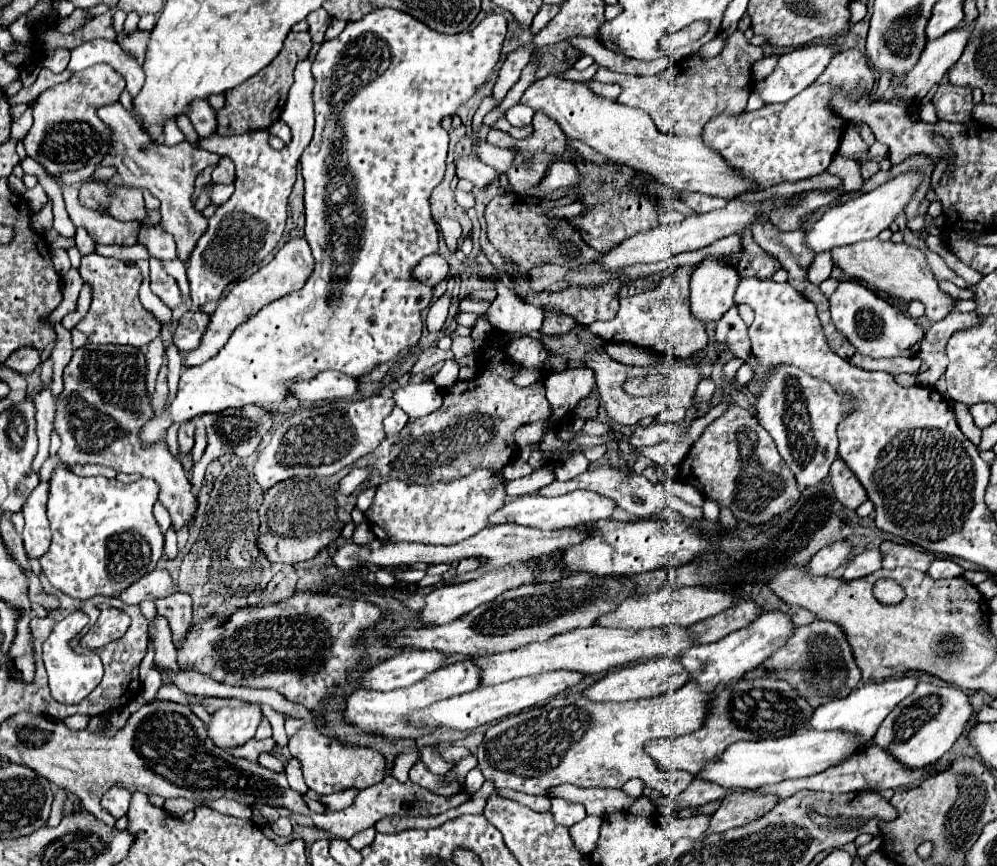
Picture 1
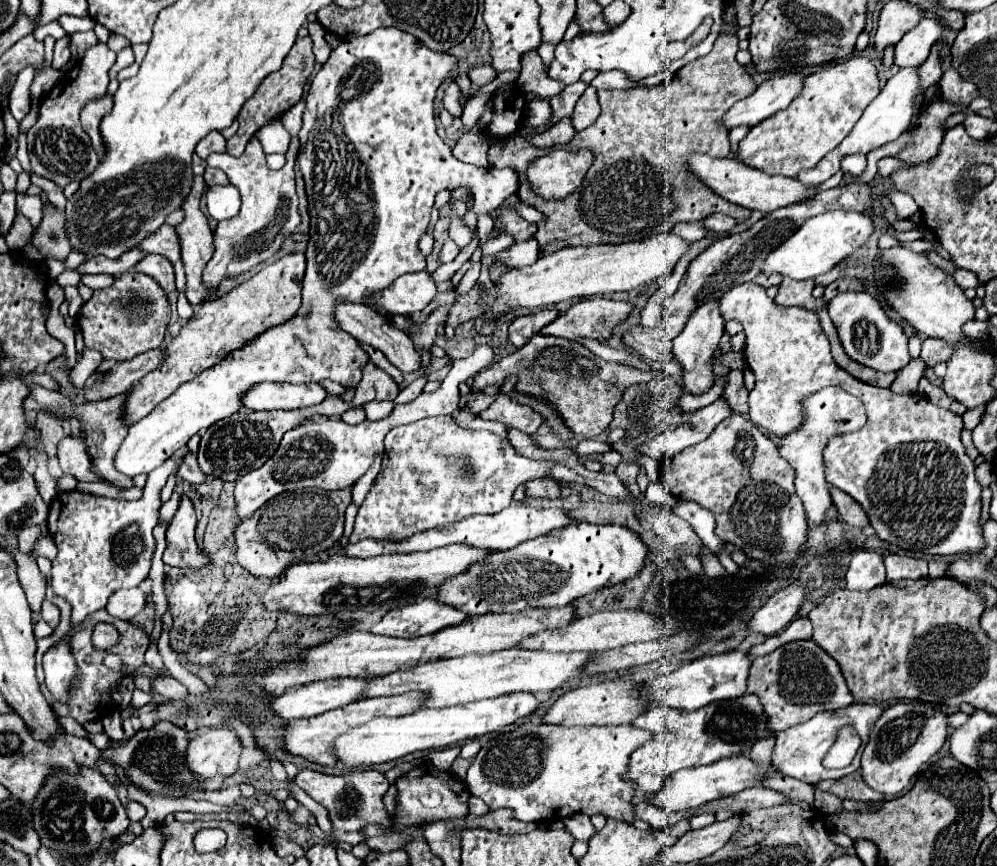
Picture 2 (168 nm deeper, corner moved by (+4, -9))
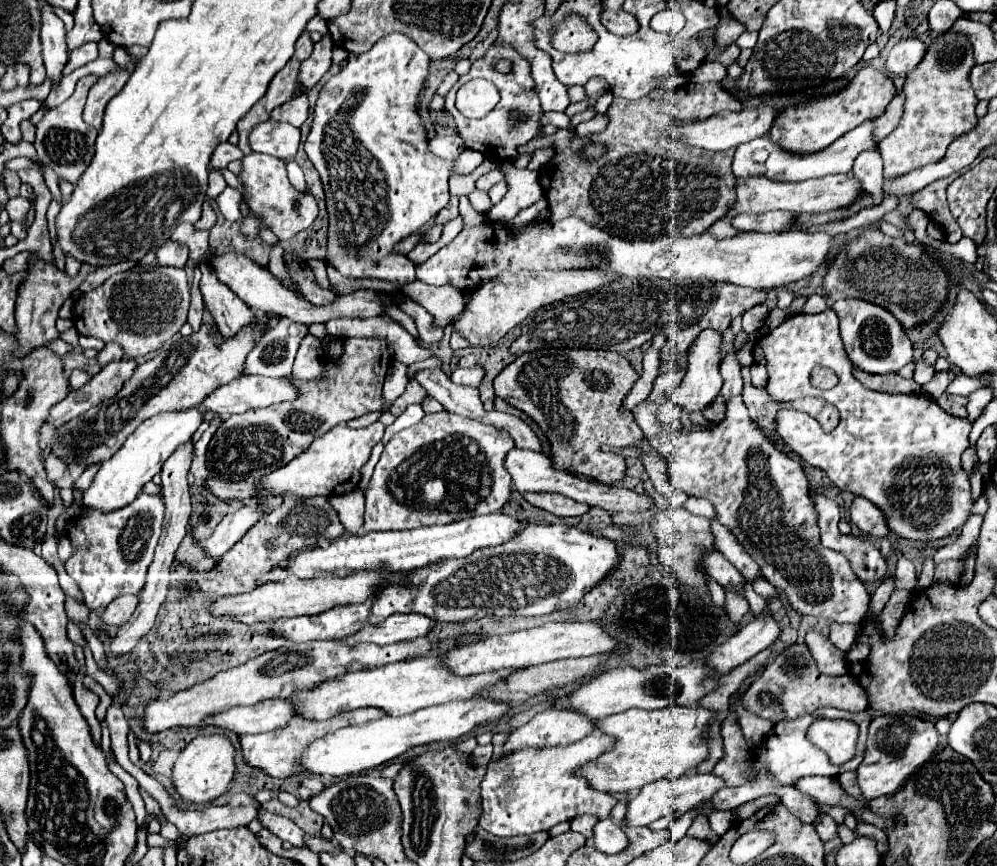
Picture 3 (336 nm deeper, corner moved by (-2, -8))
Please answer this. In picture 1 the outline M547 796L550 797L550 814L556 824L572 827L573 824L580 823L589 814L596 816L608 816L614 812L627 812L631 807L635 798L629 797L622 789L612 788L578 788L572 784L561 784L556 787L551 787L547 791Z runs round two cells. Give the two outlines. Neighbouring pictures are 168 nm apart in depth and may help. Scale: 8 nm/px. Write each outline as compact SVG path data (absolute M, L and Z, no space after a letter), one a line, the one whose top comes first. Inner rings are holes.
M572 784L551 787L547 796L563 798L584 806L587 815L608 816L614 812L627 812L635 798L629 797L622 789L612 788L578 788Z
M550 797L550 814L556 824L572 827L573 824L580 823L587 816L584 806L580 803L563 800L563 798Z

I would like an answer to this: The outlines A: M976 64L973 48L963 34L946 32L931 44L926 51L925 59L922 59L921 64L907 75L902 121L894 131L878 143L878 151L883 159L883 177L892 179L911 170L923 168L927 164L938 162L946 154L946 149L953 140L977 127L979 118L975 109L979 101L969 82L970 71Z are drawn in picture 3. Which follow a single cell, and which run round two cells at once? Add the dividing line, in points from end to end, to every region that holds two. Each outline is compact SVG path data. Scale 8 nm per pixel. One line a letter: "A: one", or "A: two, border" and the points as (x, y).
A: one

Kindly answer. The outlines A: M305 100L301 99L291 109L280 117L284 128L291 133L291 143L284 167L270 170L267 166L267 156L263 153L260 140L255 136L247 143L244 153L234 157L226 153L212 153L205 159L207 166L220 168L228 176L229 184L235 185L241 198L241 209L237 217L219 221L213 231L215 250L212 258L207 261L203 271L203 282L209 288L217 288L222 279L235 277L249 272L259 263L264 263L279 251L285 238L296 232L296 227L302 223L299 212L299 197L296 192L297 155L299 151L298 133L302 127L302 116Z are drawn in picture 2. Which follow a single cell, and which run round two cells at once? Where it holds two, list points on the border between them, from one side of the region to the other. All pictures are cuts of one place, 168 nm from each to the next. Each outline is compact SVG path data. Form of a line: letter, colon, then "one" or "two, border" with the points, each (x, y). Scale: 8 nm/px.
A: one

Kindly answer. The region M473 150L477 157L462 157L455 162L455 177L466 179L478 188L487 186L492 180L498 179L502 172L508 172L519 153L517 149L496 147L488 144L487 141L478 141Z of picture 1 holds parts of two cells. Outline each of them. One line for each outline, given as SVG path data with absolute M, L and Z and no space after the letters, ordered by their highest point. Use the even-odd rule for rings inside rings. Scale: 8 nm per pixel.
M478 141L473 150L477 154L477 158L480 158L484 164L491 166L500 173L510 170L519 153L517 149L496 147L488 144L487 141Z
M462 157L455 162L455 177L457 179L466 179L474 186L482 188L498 179L500 172L496 171L491 166L484 164L480 158L477 157Z

